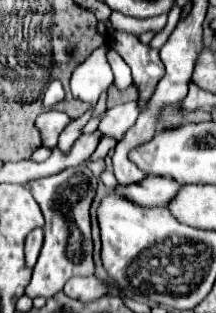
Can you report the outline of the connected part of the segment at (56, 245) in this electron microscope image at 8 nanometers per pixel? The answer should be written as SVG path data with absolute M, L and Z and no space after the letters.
M68 167L52 177L28 181L28 187L38 201L46 225L44 225L44 247L34 265L34 273L30 285L26 287L28 297L54 297L62 291L64 283L74 277L90 277L94 275L94 241L90 229L90 205L94 201L98 189L98 177L88 167Z

